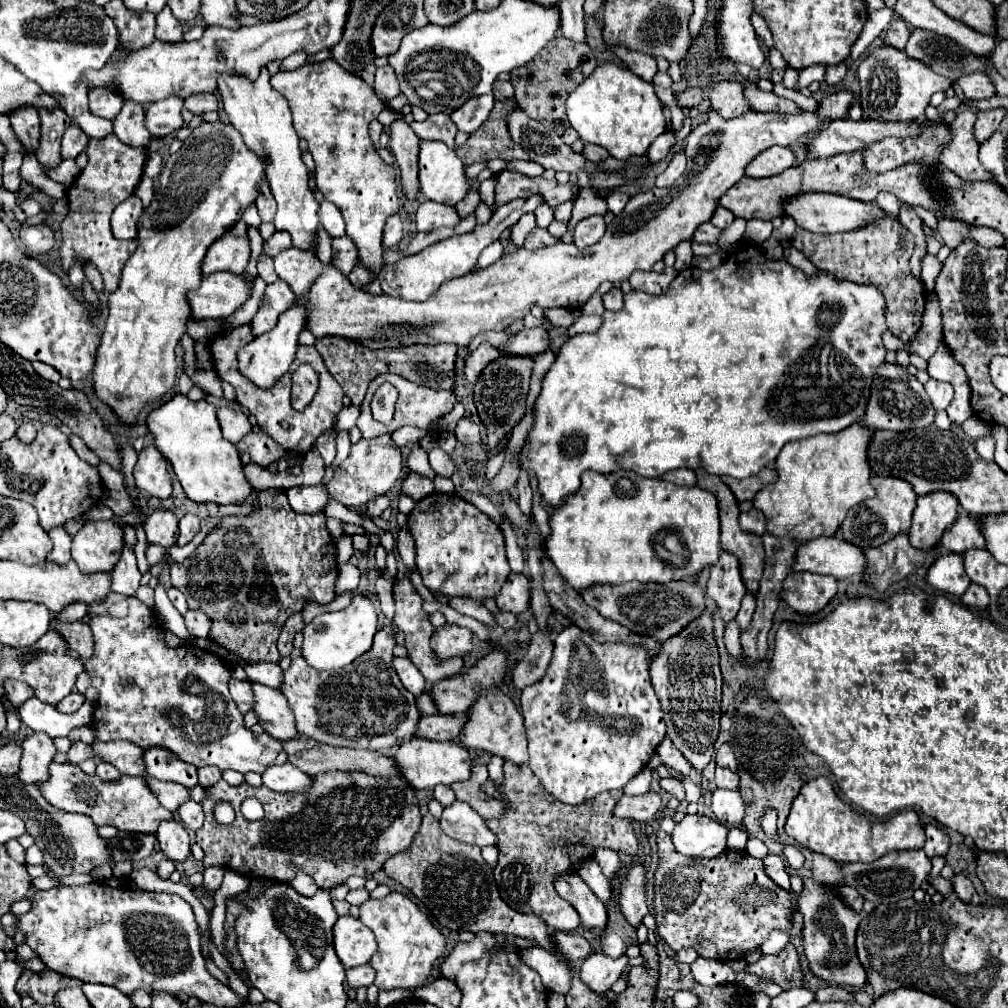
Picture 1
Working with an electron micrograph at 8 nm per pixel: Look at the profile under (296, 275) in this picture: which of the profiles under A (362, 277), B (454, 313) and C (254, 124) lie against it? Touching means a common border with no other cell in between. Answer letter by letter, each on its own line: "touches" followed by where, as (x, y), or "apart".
A: apart
B: touches (316, 278)
C: touches (305, 250)

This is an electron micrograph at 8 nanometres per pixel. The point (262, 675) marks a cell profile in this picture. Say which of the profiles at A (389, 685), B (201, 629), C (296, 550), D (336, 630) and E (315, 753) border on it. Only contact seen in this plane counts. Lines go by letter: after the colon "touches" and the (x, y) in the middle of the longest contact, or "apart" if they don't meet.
A: touches (282, 680)
B: apart
C: touches (261, 661)
D: apart
E: apart

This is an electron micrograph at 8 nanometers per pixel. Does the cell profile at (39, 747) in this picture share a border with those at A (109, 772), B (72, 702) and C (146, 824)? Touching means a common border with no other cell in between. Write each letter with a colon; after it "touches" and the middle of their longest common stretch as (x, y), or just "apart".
A: apart
B: apart
C: touches (49, 774)

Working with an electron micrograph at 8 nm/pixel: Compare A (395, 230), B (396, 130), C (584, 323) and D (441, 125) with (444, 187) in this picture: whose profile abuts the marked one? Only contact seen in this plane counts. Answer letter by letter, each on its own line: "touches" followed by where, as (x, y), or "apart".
A: apart
B: touches (418, 168)
C: apart
D: touches (440, 141)

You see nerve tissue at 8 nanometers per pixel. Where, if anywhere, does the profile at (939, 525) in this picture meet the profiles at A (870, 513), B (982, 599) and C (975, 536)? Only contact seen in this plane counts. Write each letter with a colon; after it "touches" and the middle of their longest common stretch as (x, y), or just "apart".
A: touches (912, 514)
B: apart
C: touches (947, 529)

